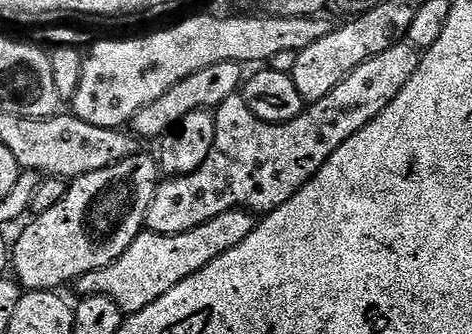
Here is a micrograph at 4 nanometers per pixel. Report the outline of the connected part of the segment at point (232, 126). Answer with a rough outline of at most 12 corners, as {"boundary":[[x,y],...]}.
{"boundary":[[408,40],[359,64],[295,120],[240,93],[215,144],[166,177],[150,234],[282,206],[411,80]]}

